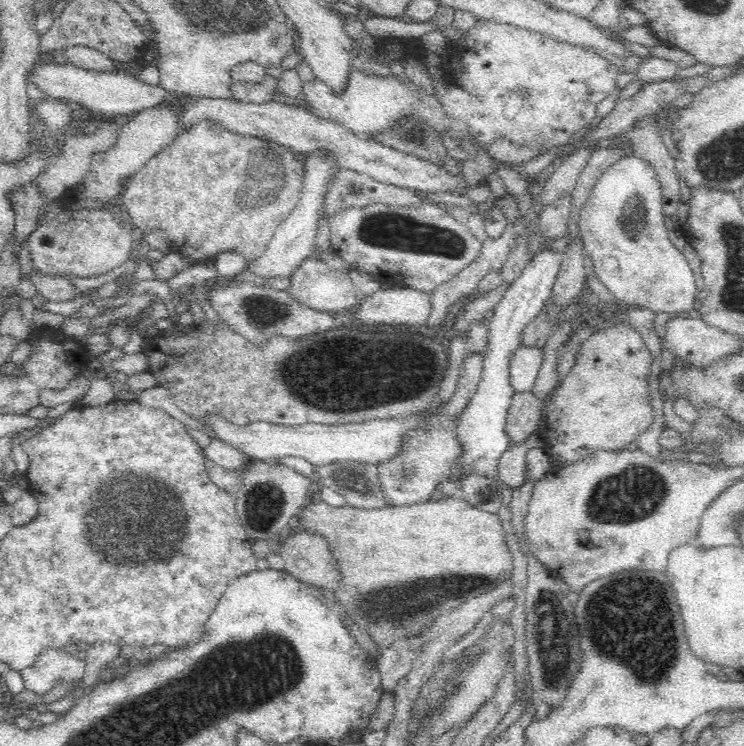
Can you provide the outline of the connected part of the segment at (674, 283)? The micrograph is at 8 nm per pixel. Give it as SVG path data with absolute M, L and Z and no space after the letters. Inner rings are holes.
M624 156L611 164L600 175L577 219L577 231L593 262L596 278L610 290L614 303L622 307L644 306L655 313L689 311L694 314L694 300L699 293L696 278L684 253L676 249L668 237L671 226L662 211L662 185L650 163L638 157Z

